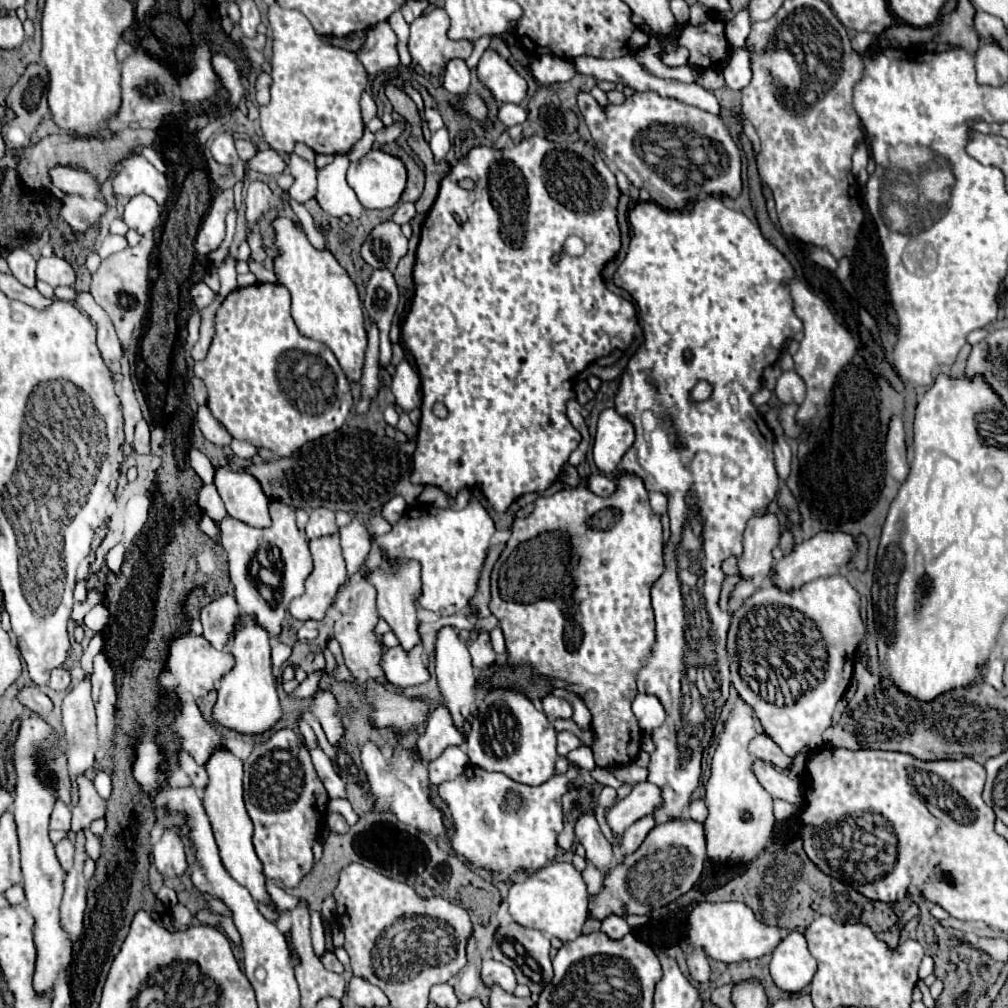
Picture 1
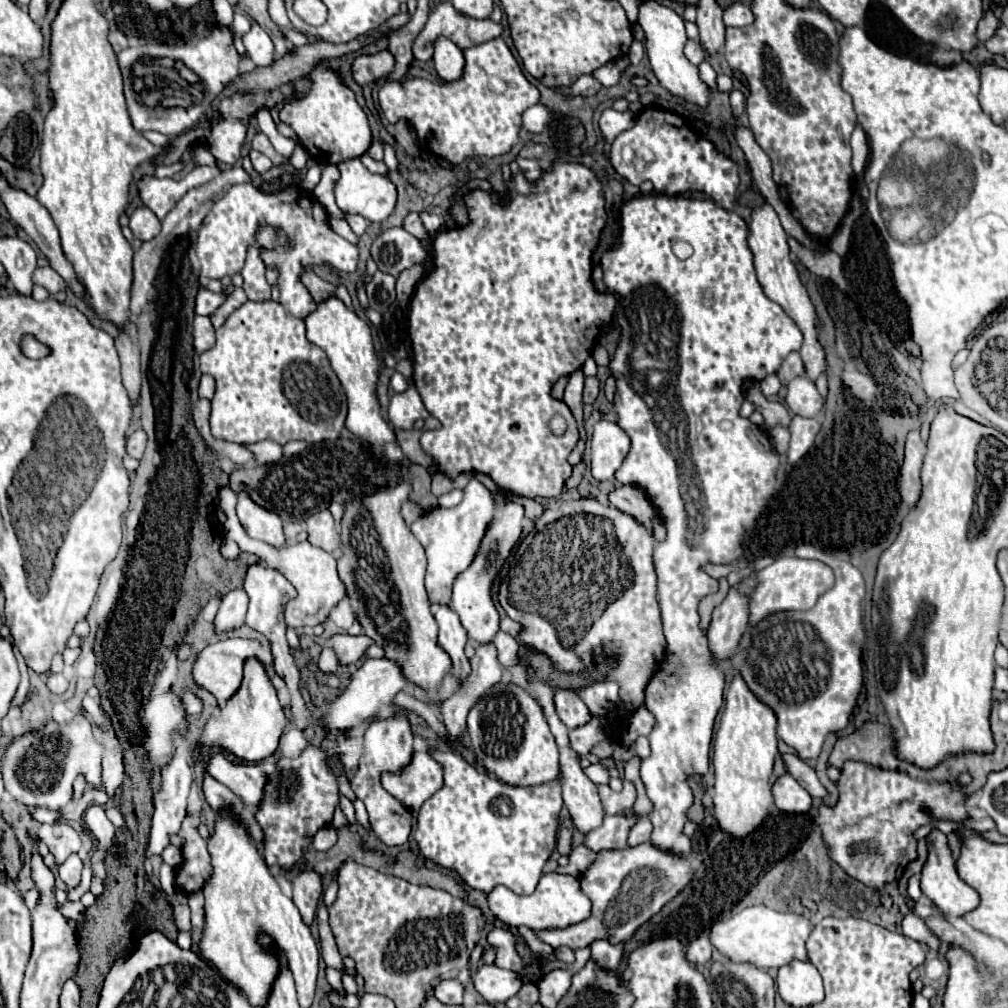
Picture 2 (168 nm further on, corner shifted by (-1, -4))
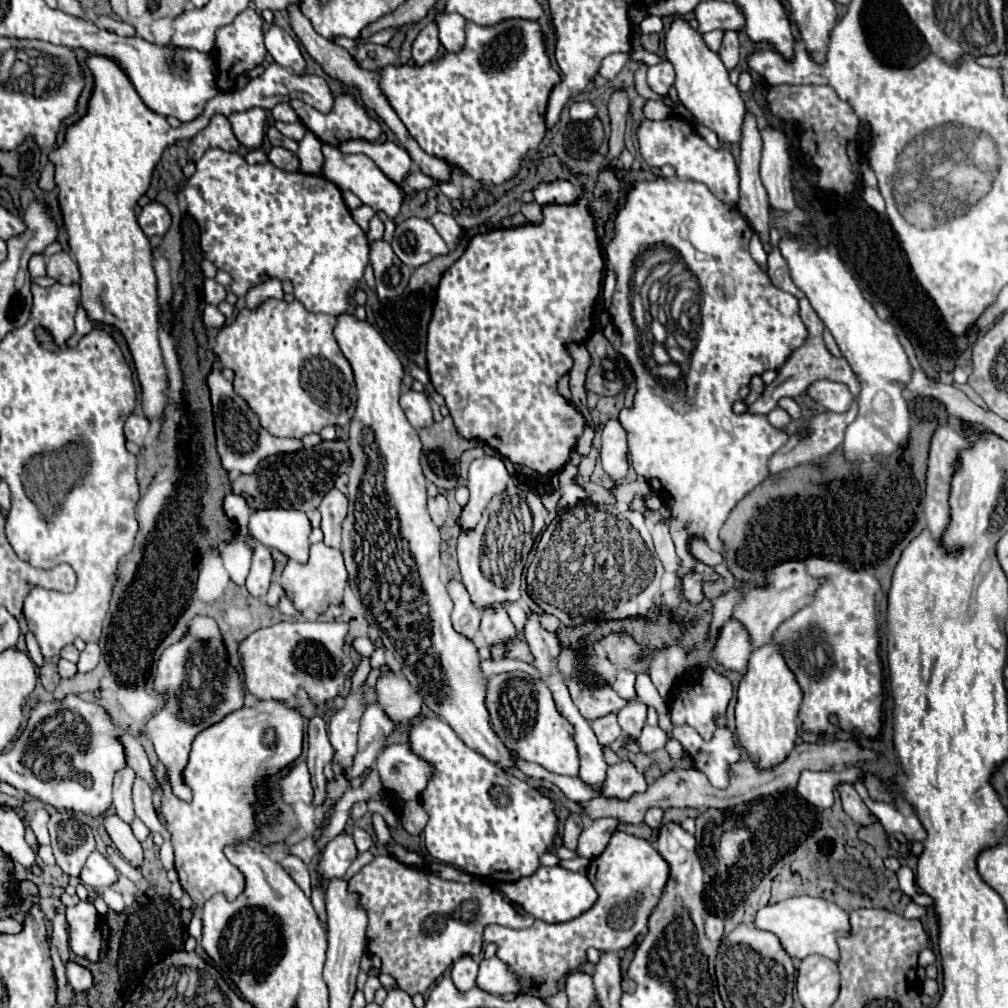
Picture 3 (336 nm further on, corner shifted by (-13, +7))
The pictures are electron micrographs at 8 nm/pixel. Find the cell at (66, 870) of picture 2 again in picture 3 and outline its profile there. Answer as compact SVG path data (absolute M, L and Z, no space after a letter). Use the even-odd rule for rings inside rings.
M94 850L94 852L88 856L86 866L82 868L80 880L82 880L82 884L86 884L86 886L92 886L92 888L96 888L96 890L102 890L102 888L108 888L108 886L116 884L118 874L116 874L114 866L104 858L104 854L100 854L98 850Z

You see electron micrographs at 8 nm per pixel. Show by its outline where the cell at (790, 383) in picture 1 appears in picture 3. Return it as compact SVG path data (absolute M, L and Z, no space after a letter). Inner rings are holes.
M832 380L814 382L810 386L808 394L814 402L818 402L820 406L824 406L830 412L846 412L854 402L854 396L848 390L848 386L840 384L840 382L832 382Z

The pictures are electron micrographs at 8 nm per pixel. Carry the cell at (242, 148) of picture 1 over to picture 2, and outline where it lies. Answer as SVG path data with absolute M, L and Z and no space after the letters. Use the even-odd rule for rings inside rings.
M250 151L250 159L252 159L252 165L254 165L254 169L258 171L258 173L264 173L264 171L268 171L268 169L272 169L272 161L264 155L264 153L260 153L260 151Z

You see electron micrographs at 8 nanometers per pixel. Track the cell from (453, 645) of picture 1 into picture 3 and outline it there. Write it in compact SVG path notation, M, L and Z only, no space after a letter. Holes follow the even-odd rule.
M450 580L448 582L448 594L454 602L454 612L452 612L452 624L458 632L466 634L468 638L472 638L478 630L480 624L480 610L472 604L468 590L464 588L464 584L460 580Z

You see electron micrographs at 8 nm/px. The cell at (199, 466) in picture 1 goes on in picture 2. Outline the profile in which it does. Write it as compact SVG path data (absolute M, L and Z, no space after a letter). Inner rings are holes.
M222 487L218 491L218 507L226 513L226 523L224 523L224 535L232 541L238 543L238 547L244 551L244 553L254 553L258 557L264 557L266 563L270 563L270 567L278 567L286 579L296 587L298 591L298 597L292 599L288 605L286 605L286 623L288 627L304 627L304 625L318 625L318 623L324 623L330 609L338 605L338 601L346 595L346 589L344 589L344 583L342 579L338 577L338 569L336 569L336 557L320 547L314 547L312 543L308 541L302 541L302 543L294 543L294 545L286 545L282 551L264 543L264 541L258 541L258 539L252 539L244 527L240 525L238 517L236 517L236 493L230 489L230 487Z

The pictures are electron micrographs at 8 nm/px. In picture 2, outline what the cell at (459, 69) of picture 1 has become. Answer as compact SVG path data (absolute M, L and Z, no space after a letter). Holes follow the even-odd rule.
M438 39L436 41L436 51L434 51L434 65L436 65L436 71L438 75L452 83L452 81L458 81L462 75L464 75L464 55L462 51L448 39Z

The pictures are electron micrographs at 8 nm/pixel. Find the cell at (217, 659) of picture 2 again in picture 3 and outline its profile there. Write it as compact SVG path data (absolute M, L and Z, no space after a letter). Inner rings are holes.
M280 622L250 634L240 646L240 656L246 674L244 684L248 692L252 692L260 700L278 700L284 704L290 704L298 696L298 690L304 690L314 706L322 706L328 700L334 700L344 690L346 678L354 670L354 662L350 654L344 650L346 636L346 622Z

